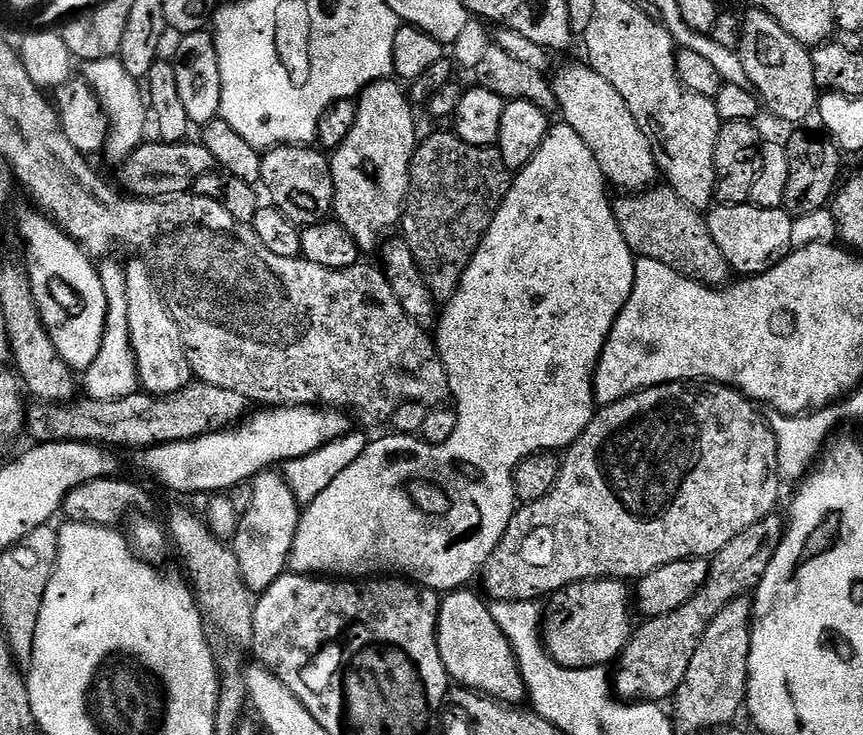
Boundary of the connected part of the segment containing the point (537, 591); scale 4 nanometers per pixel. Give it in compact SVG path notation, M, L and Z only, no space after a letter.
M673 382L659 384L653 388L644 388L640 392L632 392L618 402L605 404L592 417L586 430L563 453L560 460L560 473L556 485L542 498L517 507L512 513L506 534L498 542L498 546L490 554L482 569L483 591L492 600L534 600L551 597L553 592L562 590L571 584L583 580L623 580L635 582L641 576L650 574L666 562L674 562L691 556L711 558L716 555L726 542L738 538L742 530L750 530L754 522L773 515L777 511L776 503L780 500L782 481L778 470L778 442L776 435L764 420L761 409L749 400L743 392L735 388L715 382Z

